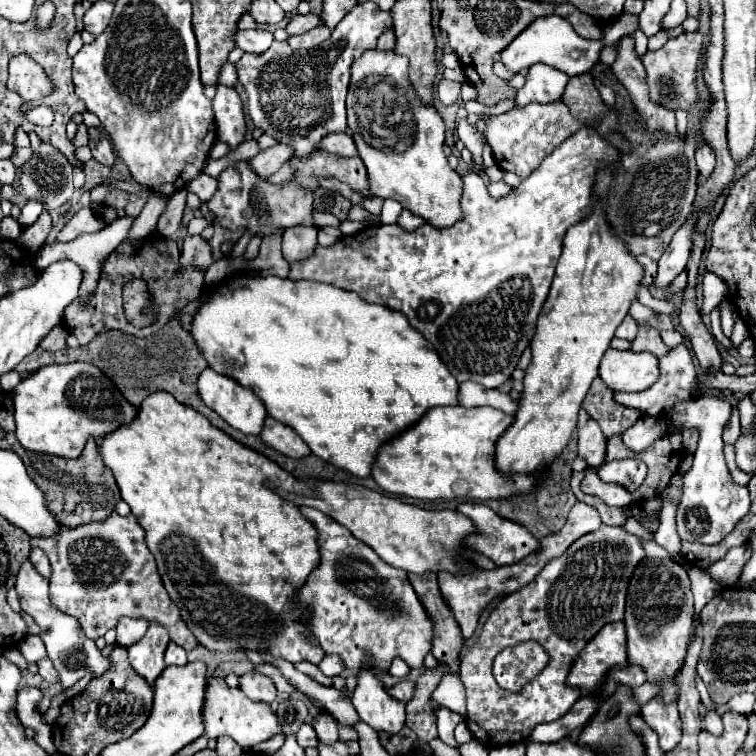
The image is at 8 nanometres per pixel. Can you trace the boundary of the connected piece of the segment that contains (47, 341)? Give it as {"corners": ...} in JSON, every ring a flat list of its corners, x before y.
{"corners":[[56,325,56,327,42,339,40,347,46,349,46,351,58,351,58,349,66,347,66,335,68,335,66,327,64,327,64,325]]}

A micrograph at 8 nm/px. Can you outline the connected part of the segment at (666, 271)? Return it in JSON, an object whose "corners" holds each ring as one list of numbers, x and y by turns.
{"corners":[[692,211,686,219,686,223,674,233,668,249,664,251,664,255,658,261,658,277,656,277,656,285,668,285,674,281,674,277,684,271,688,259,690,259,690,249,692,249,692,231,696,225,696,211]]}

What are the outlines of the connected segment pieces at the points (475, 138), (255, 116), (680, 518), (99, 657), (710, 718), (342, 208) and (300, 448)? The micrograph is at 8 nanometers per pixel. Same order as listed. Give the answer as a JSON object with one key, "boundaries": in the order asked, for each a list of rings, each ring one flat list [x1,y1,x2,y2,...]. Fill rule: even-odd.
{"boundaries":[[[462,119,460,123,458,123,458,137,462,139,462,143,466,145,466,149,474,155,474,161,476,161,476,165,482,169,484,165,482,165,482,135,478,133,478,129,476,129,476,125,470,125,470,123,466,123,466,119]],[[364,1,358,3,332,31,330,39,314,49,292,49,286,41,274,41,268,51,256,55,256,53,244,53,242,59,236,63,240,83,244,85,244,91,248,95,248,113,258,129,272,135,278,143,284,143,292,147,294,155,312,153,320,149,320,143,330,133,346,131,346,91,350,81,350,63,362,55,366,49,374,49,380,33,392,25,392,17,388,11,382,11,376,3]],[[700,395,698,399,690,399,690,403,678,403,674,411,668,415,668,425,672,429,696,427,700,429,700,443,694,453,694,465,684,475,684,497,676,513,676,529,682,541,696,541,702,545,720,543,734,525,746,515,750,509,750,497,746,487,734,483,722,453,722,429,730,419,730,403,720,397]],[[22,563,22,571,18,571,18,579,16,579,16,591,20,597,20,607,22,611,26,611,34,623,40,627,40,637,46,645,46,653,50,657,50,661,54,663,60,681,62,681,62,691,52,698,50,711,44,713,44,719,52,725,54,719,59,717,62,703,67,701,65,694,66,687,74,685,78,679,82,679,86,673,92,675,92,679,102,677,106,671,112,669,112,661,110,657,104,657,102,651,94,645,92,639,88,639,82,631,82,625,78,619,64,615,62,611,58,611,52,603,50,603,50,595,48,595,48,579,44,579,42,575,38,575,38,571,34,571,34,567,30,563]],[[706,709,704,727,706,727,706,731,710,731,712,735,720,735,720,733,722,733,722,719,720,719,720,715]],[[330,189,314,191,314,209,324,211,324,213,332,213,340,221,346,221,350,205,352,203,344,195,340,195,338,191,330,191]],[[266,417,262,433,260,433,260,439,268,447,276,449,278,453,284,453,284,455,294,457,294,459,300,459,300,457,310,453,310,449,306,447,306,443,300,439,300,435,296,431,292,431,284,423,278,423,272,417]]]}

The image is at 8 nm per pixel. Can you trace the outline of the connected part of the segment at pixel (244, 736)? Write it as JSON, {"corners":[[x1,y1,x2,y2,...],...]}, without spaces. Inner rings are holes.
{"corners":[[208,677,202,719,204,719,204,735,206,737,216,739,216,737,228,735,242,747,254,747,256,743,266,741,272,735,280,733,278,719,272,713,268,703,256,703,256,701,248,699,240,689,228,687,224,683,224,679,220,679,220,677]]}

